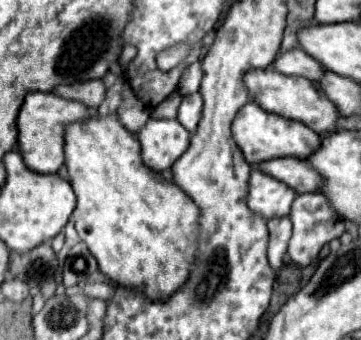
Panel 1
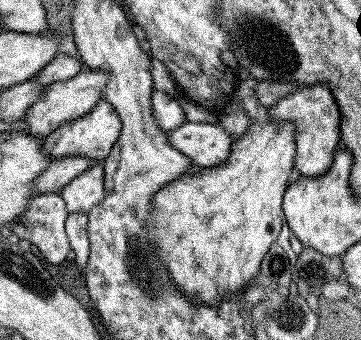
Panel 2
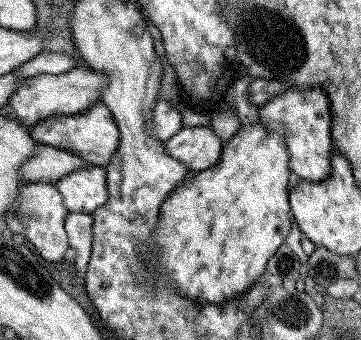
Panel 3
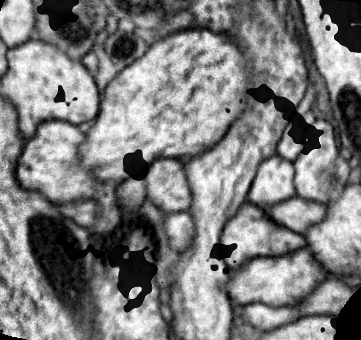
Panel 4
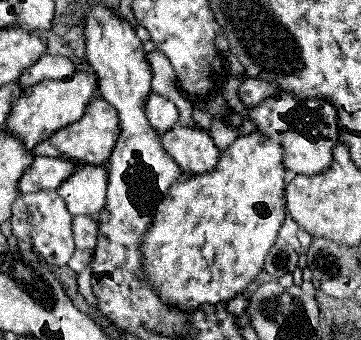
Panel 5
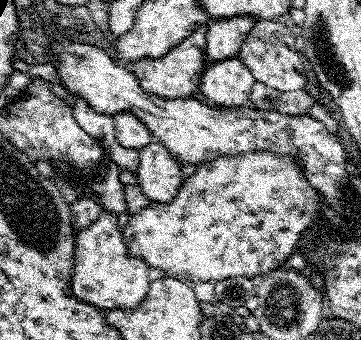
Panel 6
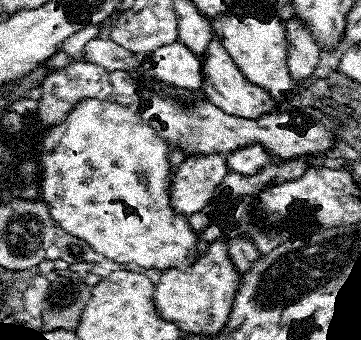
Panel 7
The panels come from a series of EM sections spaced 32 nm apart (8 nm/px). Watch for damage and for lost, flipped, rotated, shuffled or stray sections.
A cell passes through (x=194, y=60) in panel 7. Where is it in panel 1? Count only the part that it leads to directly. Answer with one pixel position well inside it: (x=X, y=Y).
(x=267, y=198)

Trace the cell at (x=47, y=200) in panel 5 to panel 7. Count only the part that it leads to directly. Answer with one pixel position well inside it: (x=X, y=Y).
(x=152, y=21)

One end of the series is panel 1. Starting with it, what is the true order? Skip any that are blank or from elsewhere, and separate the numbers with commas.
1, 2, 3, 4, 5, 6, 7

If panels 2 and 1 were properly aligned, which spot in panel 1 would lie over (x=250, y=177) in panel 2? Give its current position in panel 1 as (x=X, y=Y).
(x=115, y=180)

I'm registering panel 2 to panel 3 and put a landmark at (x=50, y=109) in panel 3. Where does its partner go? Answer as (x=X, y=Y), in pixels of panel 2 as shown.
(x=60, y=120)

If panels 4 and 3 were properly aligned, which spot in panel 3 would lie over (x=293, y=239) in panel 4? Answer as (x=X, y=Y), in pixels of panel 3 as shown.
(x=42, y=135)

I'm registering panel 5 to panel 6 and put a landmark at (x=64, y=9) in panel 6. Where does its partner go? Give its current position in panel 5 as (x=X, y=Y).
(x=61, y=12)

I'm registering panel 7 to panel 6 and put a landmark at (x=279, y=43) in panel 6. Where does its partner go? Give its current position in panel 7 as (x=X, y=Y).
(x=148, y=11)

